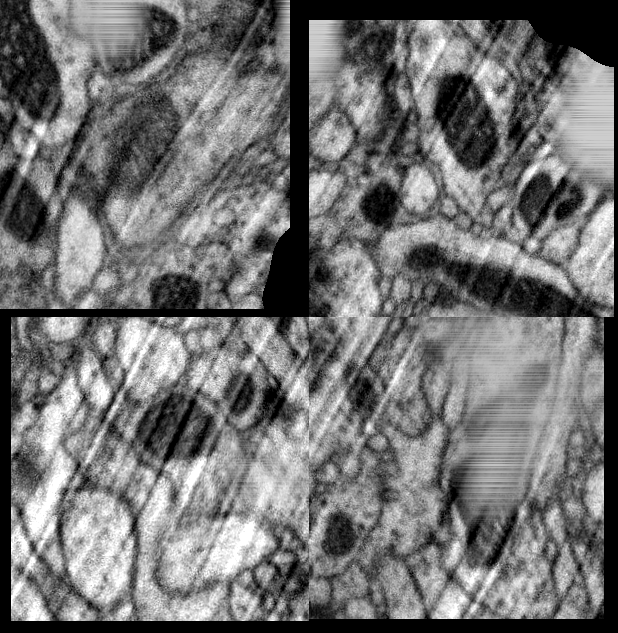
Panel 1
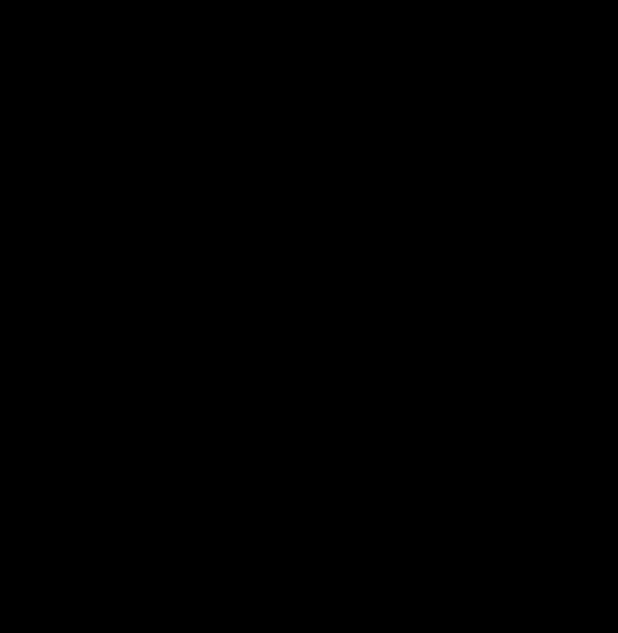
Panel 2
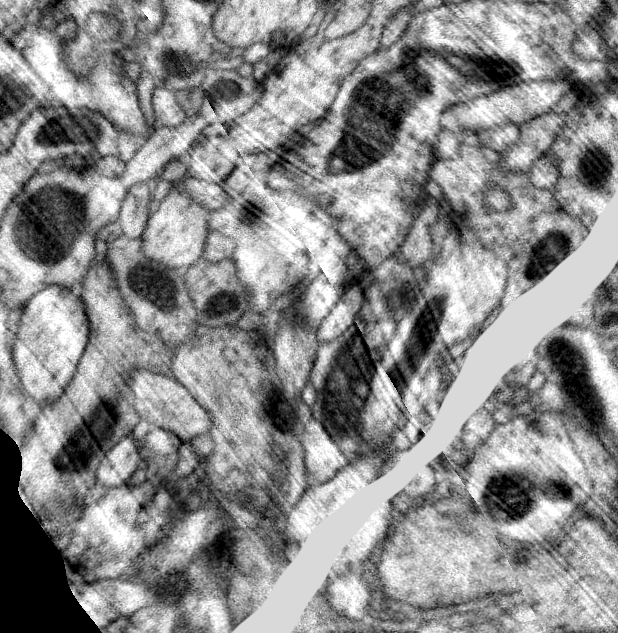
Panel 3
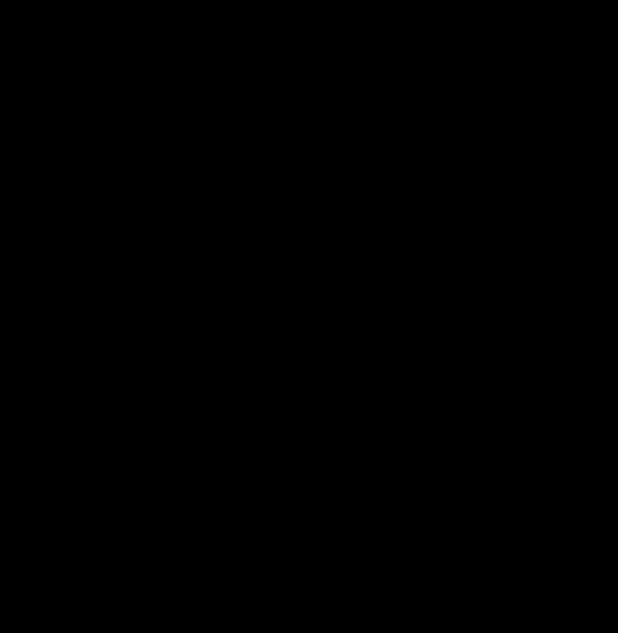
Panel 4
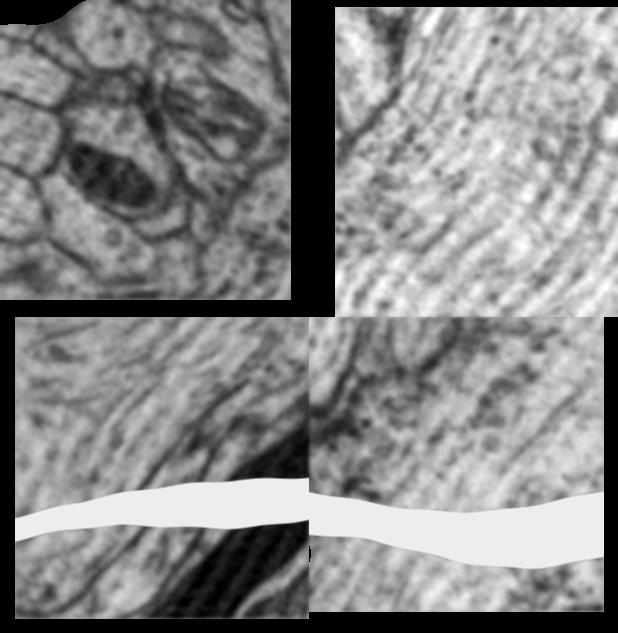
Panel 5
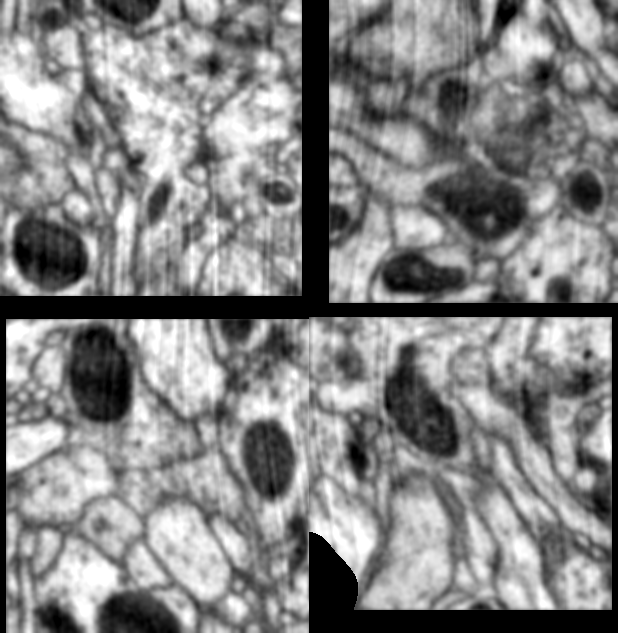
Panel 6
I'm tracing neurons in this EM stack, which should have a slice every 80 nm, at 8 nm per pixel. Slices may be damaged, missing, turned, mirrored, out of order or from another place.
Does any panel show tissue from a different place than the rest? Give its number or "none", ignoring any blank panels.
5

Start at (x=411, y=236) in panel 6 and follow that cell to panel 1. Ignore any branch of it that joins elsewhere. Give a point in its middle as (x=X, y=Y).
(x=558, y=246)

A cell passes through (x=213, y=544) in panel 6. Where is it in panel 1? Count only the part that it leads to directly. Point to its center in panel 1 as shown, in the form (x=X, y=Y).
(x=158, y=362)

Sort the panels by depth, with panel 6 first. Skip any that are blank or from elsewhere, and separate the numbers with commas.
6, 3, 1

